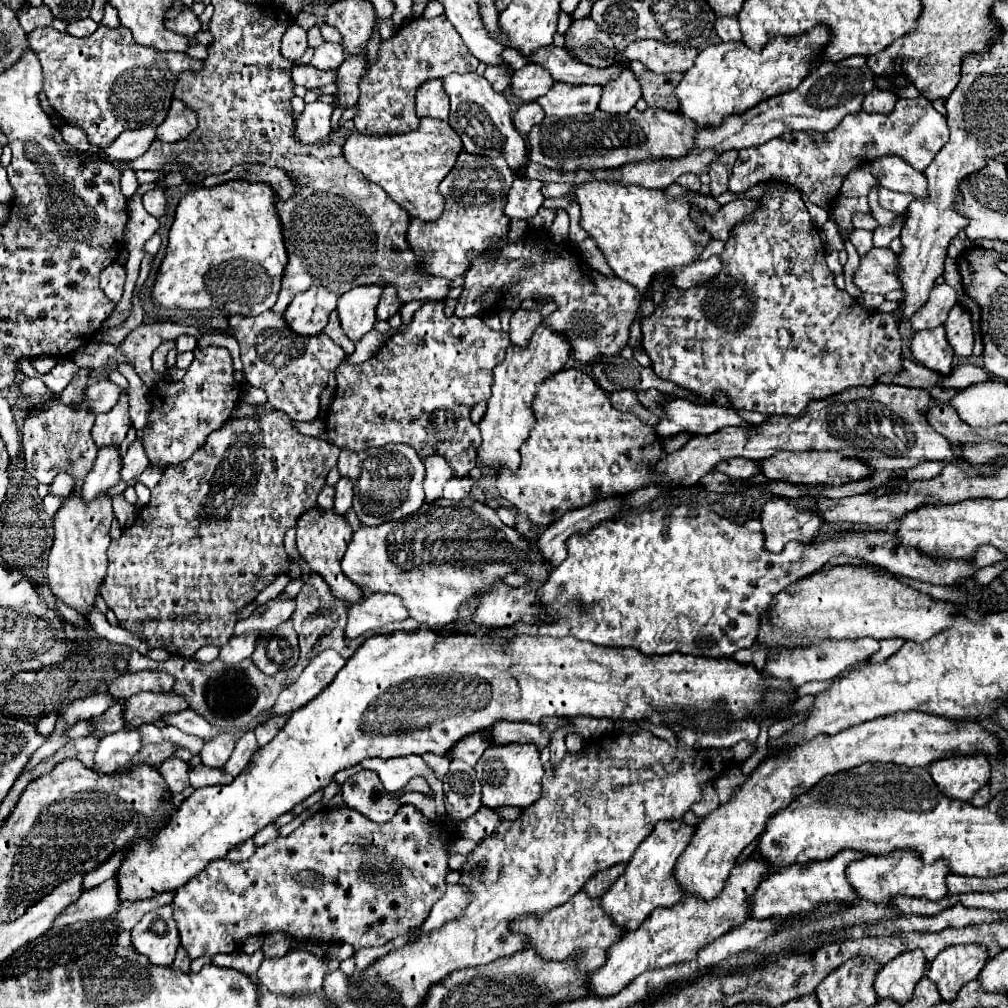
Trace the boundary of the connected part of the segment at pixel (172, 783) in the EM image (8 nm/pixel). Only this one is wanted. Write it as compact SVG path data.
M170 757L158 767L158 771L164 777L170 793L182 793L190 785L188 783L188 763L182 759Z

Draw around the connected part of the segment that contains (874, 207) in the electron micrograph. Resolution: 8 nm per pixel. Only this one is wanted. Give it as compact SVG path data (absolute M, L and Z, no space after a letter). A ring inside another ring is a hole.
M872 189L870 195L868 195L868 199L870 199L872 217L878 221L878 225L892 225L896 219L904 219L904 221L906 221L904 215L896 215L896 213L892 213L892 211L880 209L880 207L878 207L878 195L876 195L876 191L878 191L878 189Z

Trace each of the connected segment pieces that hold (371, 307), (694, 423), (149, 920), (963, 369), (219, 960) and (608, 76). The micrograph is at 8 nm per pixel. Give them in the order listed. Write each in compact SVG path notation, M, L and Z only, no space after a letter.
M366 285L358 289L350 289L338 299L338 317L346 337L358 343L368 331L374 329L376 323L376 305L380 301L382 287Z
M672 399L664 405L664 417L656 425L660 437L672 437L680 431L708 435L728 425L744 425L734 409L718 405L696 405L686 399Z
M164 905L142 917L132 929L132 947L150 959L152 965L170 967L180 945L172 907Z
M960 365L960 367L954 367L952 373L944 379L944 387L966 389L966 387L970 387L974 383L982 383L986 379L988 379L988 375L984 369L974 367L974 365Z
M237 949L229 954L216 954L211 959L219 967L233 968L255 977L264 955L261 949L252 955Z
M550 45L548 49L538 49L530 59L548 69L554 81L576 83L576 85L578 83L606 85L608 81L616 79L618 73L622 73L620 63L610 65L606 69L592 69L592 65L584 65L582 61L572 59L566 47L556 47L556 45Z

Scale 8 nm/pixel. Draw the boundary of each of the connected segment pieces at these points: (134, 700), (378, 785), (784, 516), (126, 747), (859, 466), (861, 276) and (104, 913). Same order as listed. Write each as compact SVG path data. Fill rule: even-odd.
M144 691L140 695L130 697L124 701L124 713L126 713L126 723L136 727L142 723L154 723L166 715L174 715L178 711L188 709L188 701L184 701L178 693L154 693L154 691Z
M360 771L346 779L342 785L344 803L374 823L388 823L396 809L400 809L400 797L384 789L376 771Z
M776 497L774 501L768 501L760 513L764 549L770 553L780 553L788 541L812 543L818 537L824 521L816 513L816 507L812 511L810 505L814 505L812 497L786 501Z
M122 729L120 733L104 735L94 753L94 763L98 773L114 773L126 767L132 757L140 751L140 733L138 729Z
M778 451L768 461L758 461L762 475L768 479L780 479L788 483L830 483L842 485L848 479L862 479L872 473L872 469L860 461L858 457L844 457L834 451L808 451L808 453L792 453L792 451Z
M870 249L868 255L860 259L860 267L854 273L854 283L866 293L882 293L900 291L898 277L898 255L892 249Z
M116 875L108 881L100 883L98 887L92 887L90 891L84 891L80 899L70 905L56 921L54 927L70 925L76 921L94 921L94 919L108 919L116 913L120 907L120 885L116 881Z

